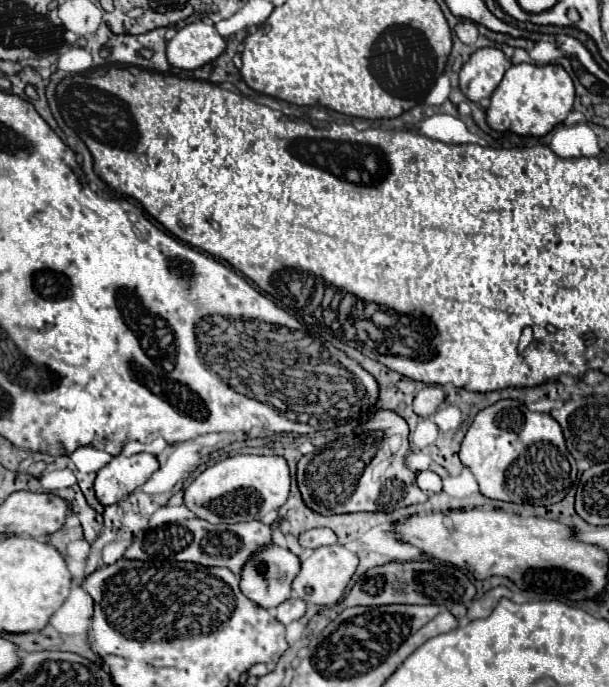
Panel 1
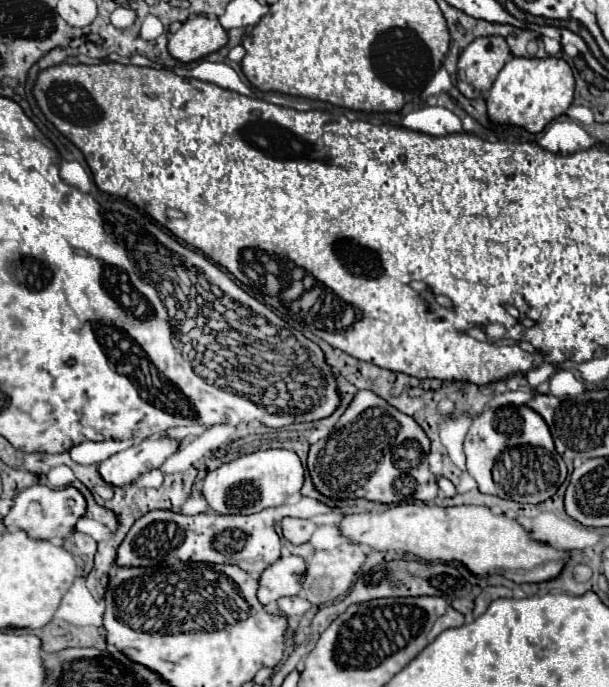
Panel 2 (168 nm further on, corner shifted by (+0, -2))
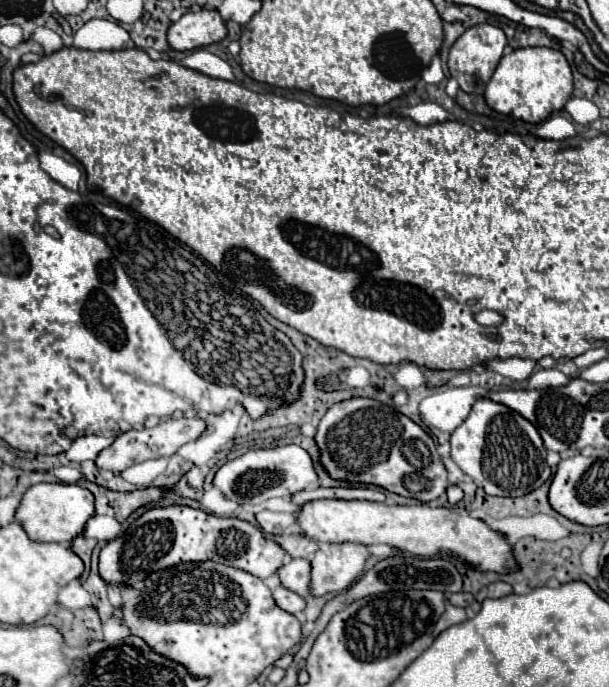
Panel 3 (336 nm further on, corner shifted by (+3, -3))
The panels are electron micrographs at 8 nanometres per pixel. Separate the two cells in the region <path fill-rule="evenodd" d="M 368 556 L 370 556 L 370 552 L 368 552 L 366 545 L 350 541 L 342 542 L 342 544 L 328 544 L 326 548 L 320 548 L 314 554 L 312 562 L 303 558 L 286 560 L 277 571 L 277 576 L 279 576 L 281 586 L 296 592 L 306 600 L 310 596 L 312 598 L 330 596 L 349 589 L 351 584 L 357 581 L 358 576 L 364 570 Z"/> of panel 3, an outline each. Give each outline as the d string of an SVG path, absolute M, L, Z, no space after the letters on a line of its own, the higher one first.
M355 542L328 544L314 554L311 562L312 598L341 593L357 581L370 556L366 545Z
M303 558L288 559L277 571L281 586L308 600L311 596L311 562Z

